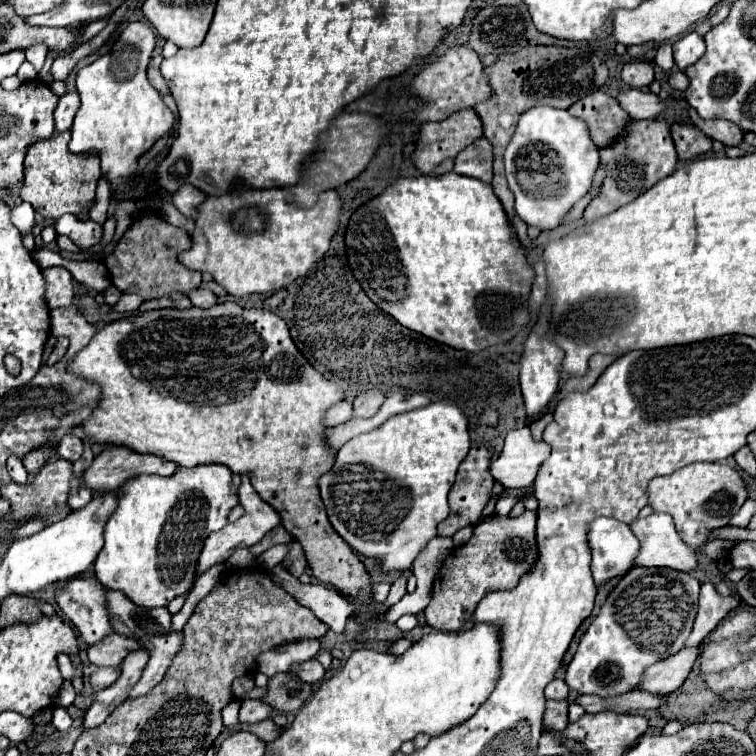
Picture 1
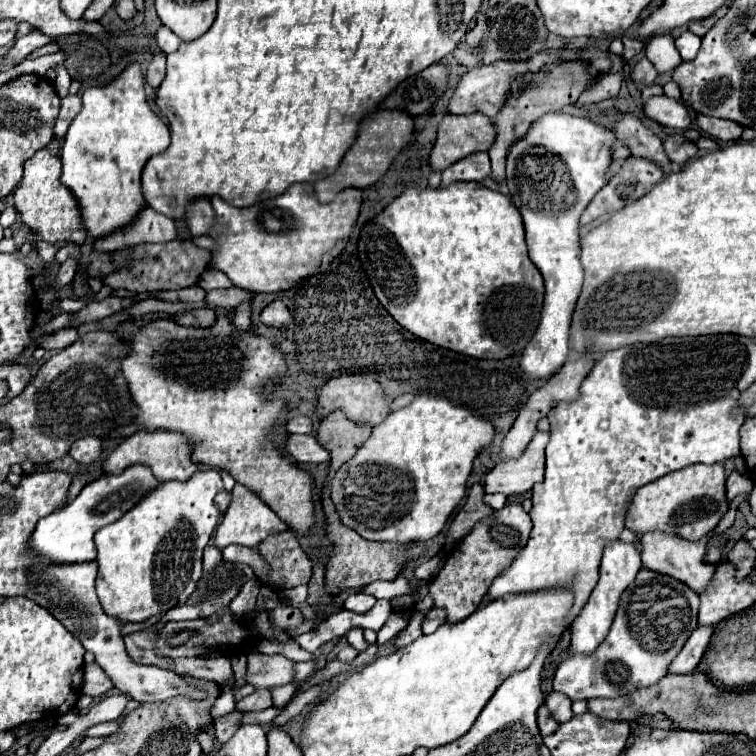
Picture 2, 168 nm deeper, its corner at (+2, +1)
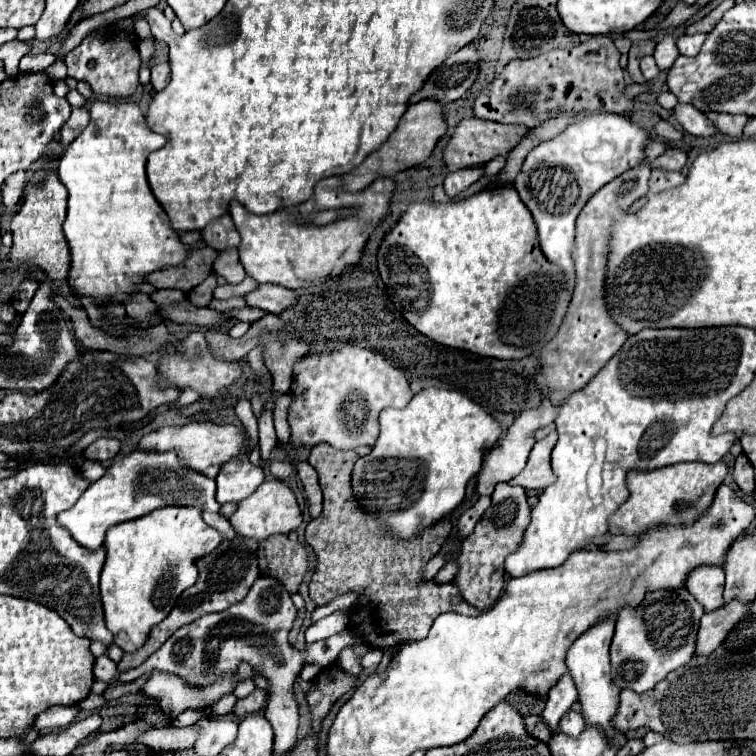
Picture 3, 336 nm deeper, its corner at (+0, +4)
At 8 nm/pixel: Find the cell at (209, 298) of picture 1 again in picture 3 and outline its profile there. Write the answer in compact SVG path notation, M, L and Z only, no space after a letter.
M261 284L255 292L247 294L247 304L251 308L263 308L271 314L281 314L287 308L295 306L295 290L287 290L283 286L275 286L275 284Z

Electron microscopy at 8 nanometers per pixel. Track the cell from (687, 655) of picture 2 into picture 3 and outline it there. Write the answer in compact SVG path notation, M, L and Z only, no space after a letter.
M731 600L723 608L703 614L695 654L697 656L711 654L727 638L727 634L745 618L745 614L749 612L749 606L751 606L749 602Z

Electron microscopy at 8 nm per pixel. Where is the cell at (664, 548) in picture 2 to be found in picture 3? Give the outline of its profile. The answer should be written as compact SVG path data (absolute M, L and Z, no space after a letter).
M699 566L687 578L687 590L703 604L705 612L713 612L725 604L723 600L725 572L717 566Z

